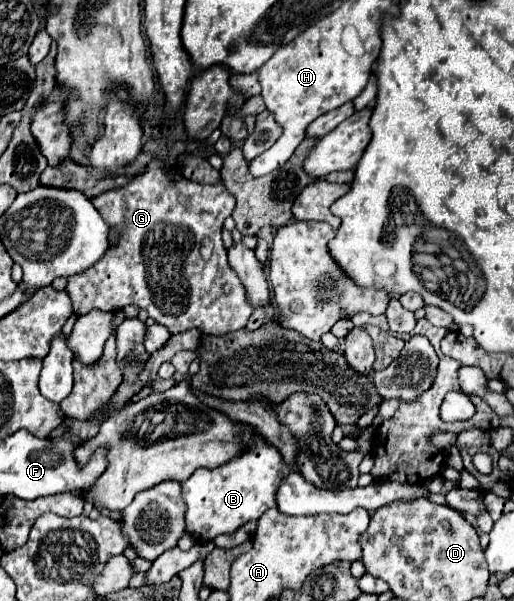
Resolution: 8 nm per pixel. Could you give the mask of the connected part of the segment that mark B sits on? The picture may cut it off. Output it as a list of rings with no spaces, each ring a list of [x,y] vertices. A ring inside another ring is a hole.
[[[253,433],[253,439],[247,439],[253,443],[247,443],[247,451],[239,455],[237,459],[229,461],[227,465],[221,465],[217,469],[197,469],[187,481],[183,481],[183,499],[187,503],[187,531],[199,541],[199,537],[205,541],[215,539],[221,533],[233,533],[247,521],[259,519],[267,509],[275,507],[275,491],[279,481],[291,473],[291,469],[283,463],[281,453],[271,447],[263,437]]]

